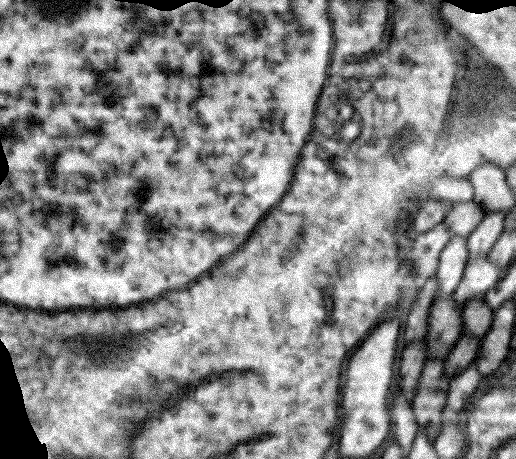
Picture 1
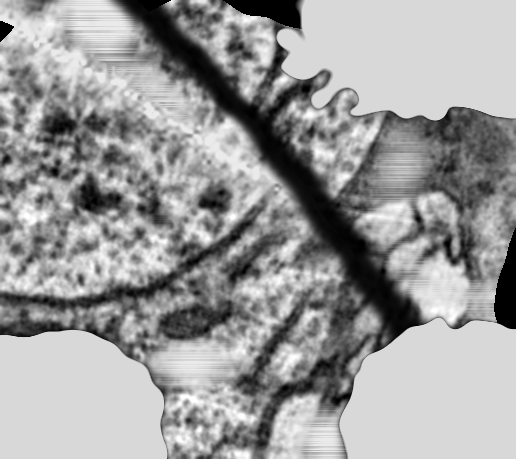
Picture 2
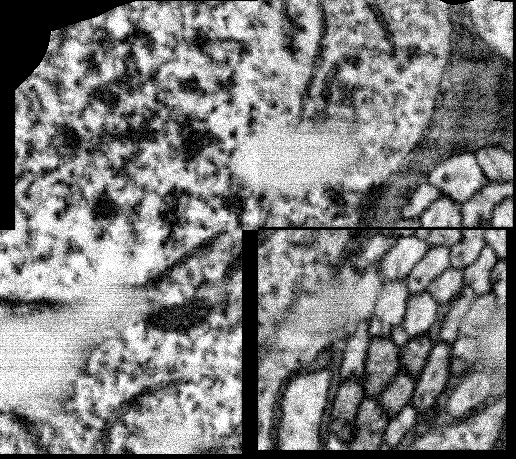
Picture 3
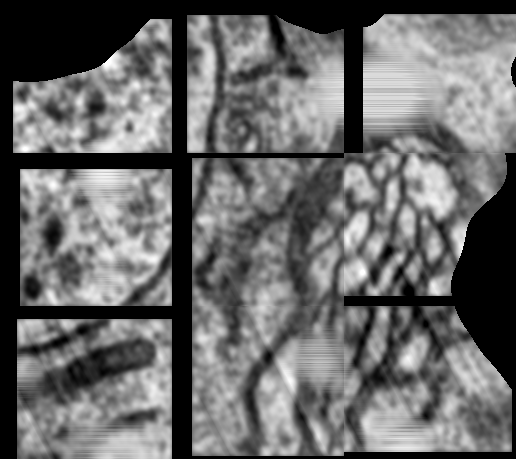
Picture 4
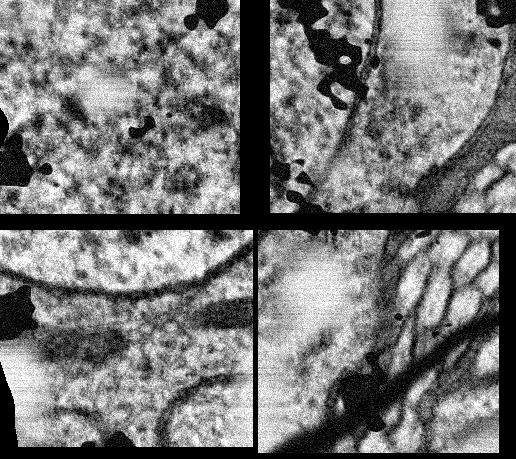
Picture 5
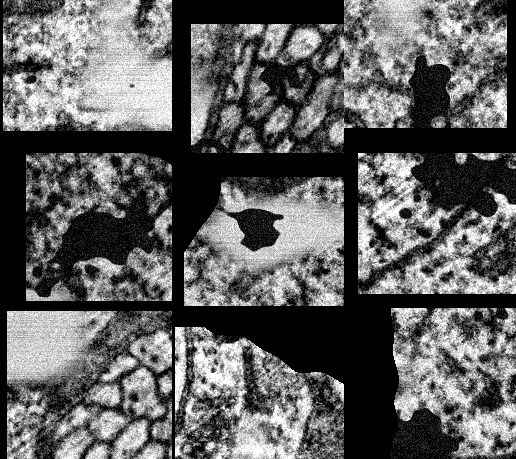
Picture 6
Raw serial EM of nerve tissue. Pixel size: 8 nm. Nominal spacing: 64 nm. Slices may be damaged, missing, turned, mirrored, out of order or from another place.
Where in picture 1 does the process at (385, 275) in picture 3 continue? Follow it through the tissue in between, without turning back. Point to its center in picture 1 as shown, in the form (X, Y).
(462, 220)

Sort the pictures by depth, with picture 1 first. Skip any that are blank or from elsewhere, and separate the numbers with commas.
1, 4, 6, 5, 3, 2

